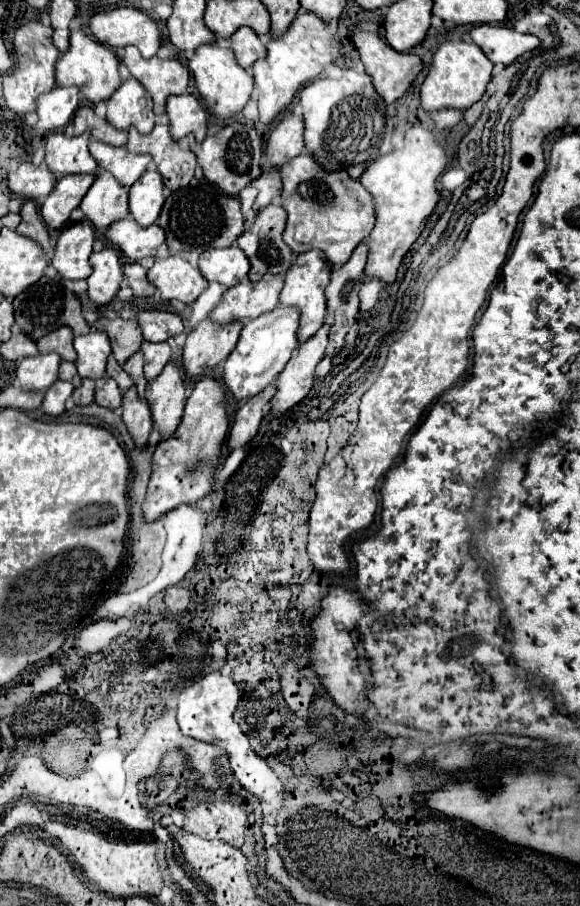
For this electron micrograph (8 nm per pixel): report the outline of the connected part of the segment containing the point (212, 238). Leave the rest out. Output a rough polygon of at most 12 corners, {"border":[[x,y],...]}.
{"border":[[211,183],[173,191],[157,225],[173,253],[231,247],[239,199]]}

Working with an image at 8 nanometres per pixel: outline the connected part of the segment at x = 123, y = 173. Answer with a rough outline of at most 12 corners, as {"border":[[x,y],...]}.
{"border":[[91,141],[97,165],[131,187],[151,163],[127,147]]}

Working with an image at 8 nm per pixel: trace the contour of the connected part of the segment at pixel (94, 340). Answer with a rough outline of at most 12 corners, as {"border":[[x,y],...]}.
{"border":[[75,337],[77,373],[99,379],[111,353],[109,337]]}

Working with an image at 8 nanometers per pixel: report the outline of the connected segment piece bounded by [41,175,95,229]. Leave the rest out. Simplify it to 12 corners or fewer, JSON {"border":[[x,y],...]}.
{"border":[[65,175],[41,205],[51,229],[69,213],[93,185],[95,175]]}

